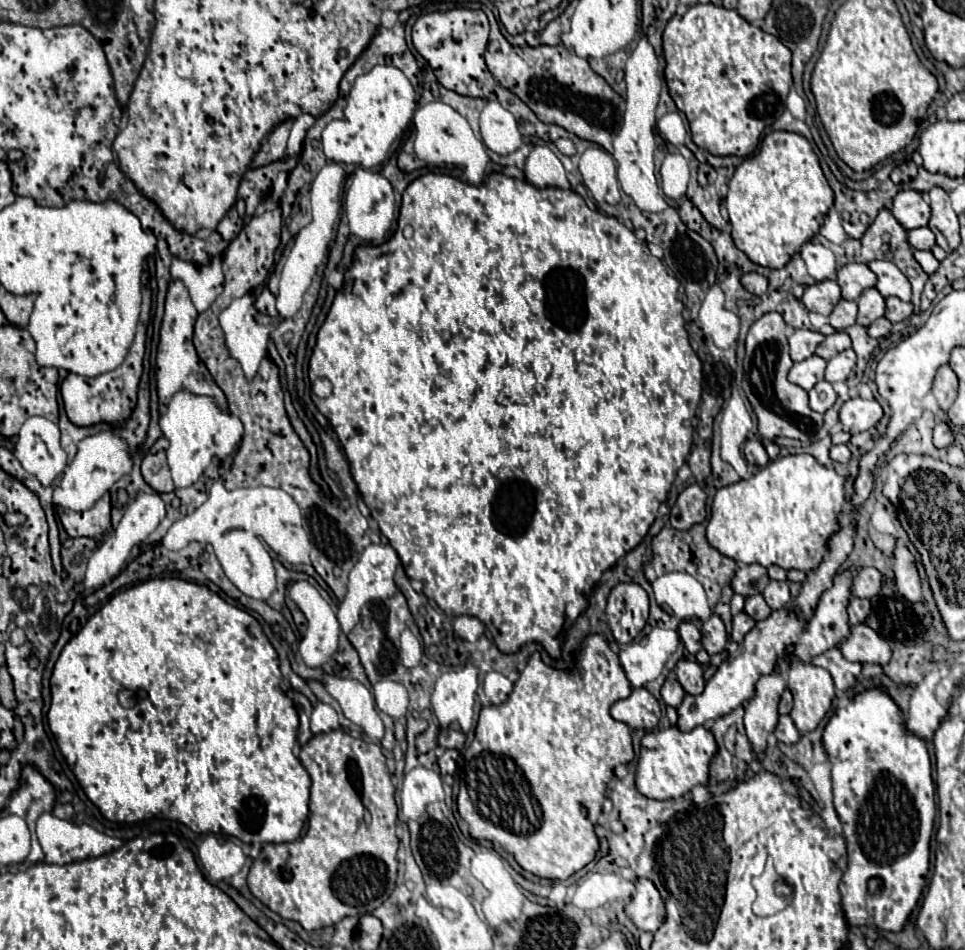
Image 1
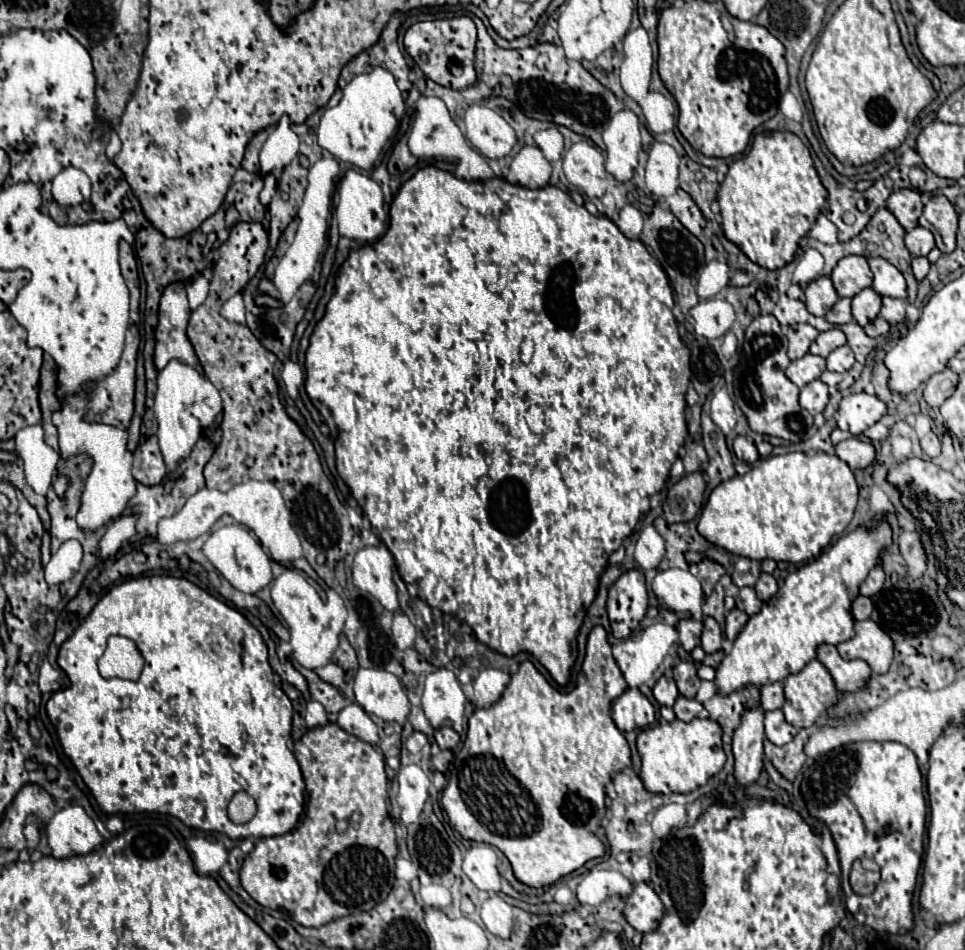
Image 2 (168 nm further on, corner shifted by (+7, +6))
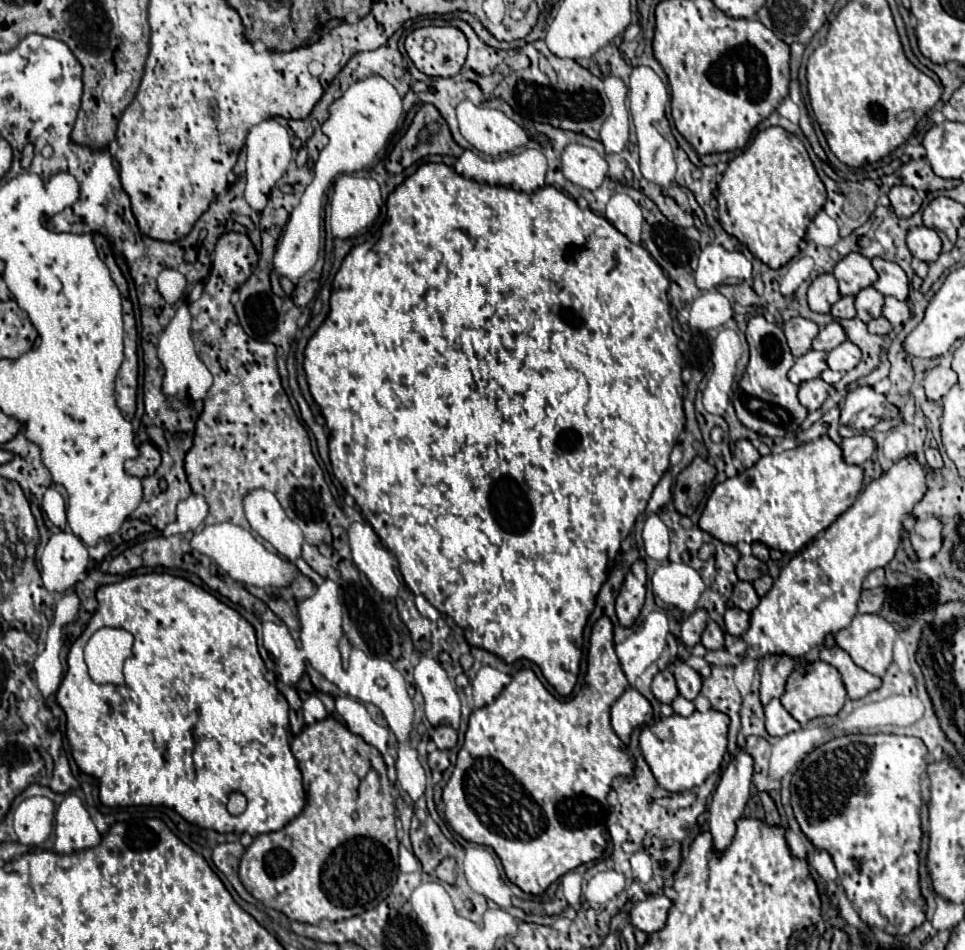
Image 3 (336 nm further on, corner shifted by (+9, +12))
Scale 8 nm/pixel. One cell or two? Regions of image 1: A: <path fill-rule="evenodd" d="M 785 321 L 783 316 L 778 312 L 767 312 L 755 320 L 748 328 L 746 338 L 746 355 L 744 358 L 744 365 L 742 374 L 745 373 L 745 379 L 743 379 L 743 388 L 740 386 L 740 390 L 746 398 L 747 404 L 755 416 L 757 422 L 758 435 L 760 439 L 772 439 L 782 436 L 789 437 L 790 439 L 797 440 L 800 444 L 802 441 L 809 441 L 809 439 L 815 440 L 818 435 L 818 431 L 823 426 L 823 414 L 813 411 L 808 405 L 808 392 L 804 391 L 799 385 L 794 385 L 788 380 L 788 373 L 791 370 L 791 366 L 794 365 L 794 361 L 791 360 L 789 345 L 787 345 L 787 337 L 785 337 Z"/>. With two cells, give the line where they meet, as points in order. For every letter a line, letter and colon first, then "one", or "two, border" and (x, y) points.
A: one

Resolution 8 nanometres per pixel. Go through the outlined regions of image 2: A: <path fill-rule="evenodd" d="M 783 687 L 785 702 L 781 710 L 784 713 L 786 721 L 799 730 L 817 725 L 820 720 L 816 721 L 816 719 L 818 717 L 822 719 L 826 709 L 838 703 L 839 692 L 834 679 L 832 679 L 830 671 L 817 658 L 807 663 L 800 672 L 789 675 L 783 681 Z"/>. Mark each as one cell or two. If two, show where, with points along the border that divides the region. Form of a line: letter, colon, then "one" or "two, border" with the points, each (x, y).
A: one

